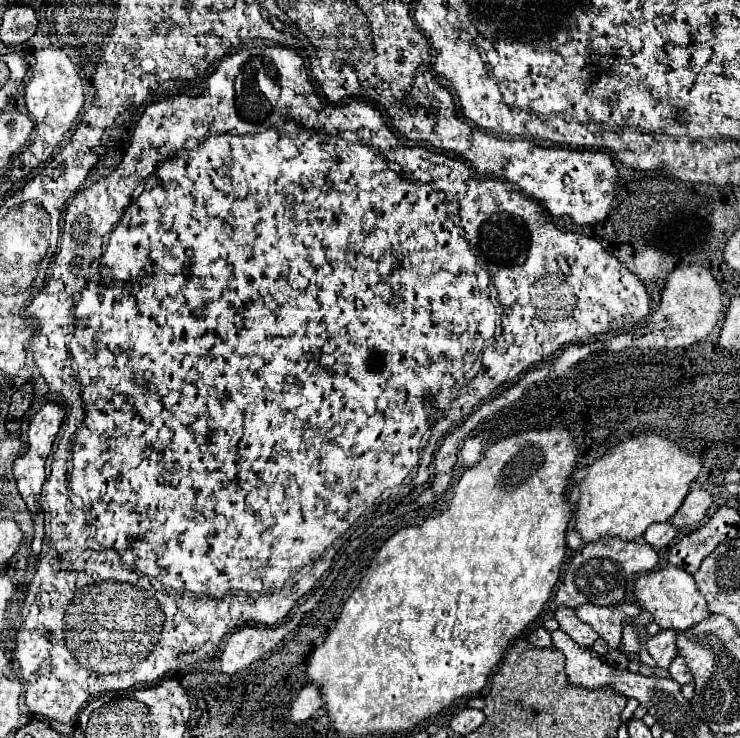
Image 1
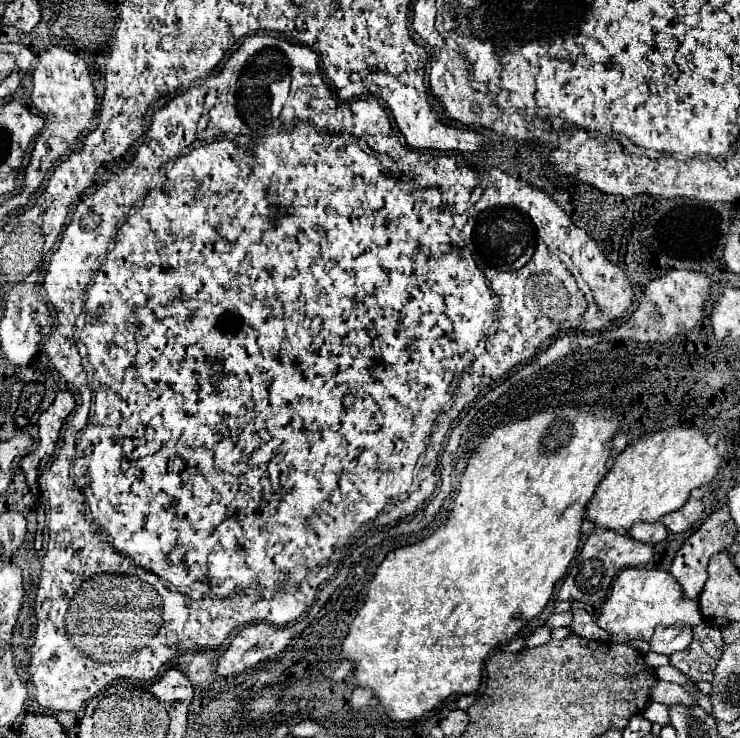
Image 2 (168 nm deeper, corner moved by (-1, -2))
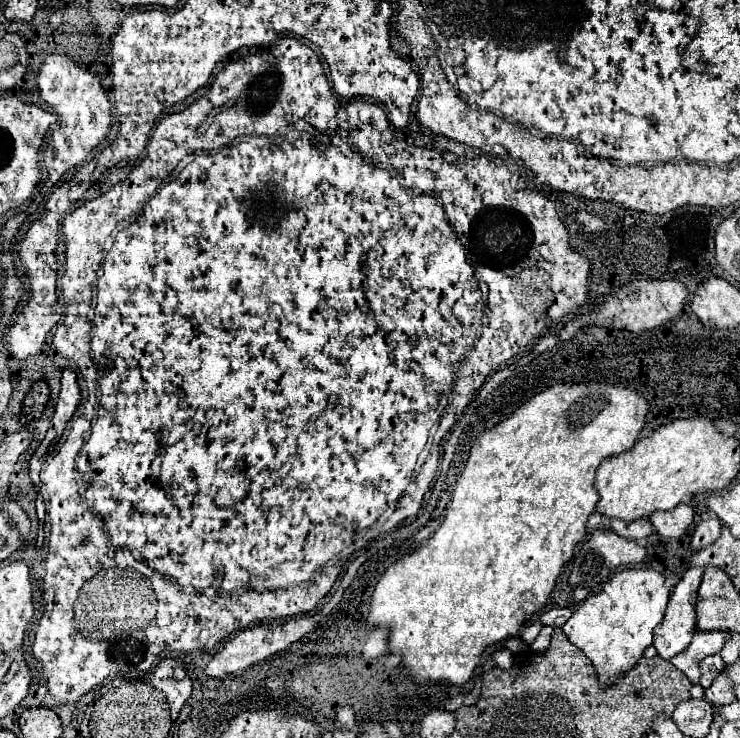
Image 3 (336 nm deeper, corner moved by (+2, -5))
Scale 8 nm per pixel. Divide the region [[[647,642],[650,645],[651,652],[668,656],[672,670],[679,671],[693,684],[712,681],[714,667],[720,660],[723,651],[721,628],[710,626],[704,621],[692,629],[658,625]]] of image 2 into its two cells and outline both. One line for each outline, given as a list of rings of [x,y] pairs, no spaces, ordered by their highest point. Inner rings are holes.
[[[703,621],[692,628],[692,633],[690,646],[669,656],[669,665],[693,684],[711,682],[714,667],[723,651],[721,628]]]
[[[657,626],[649,639],[650,651],[658,655],[672,656],[690,646],[693,639],[689,627]]]

